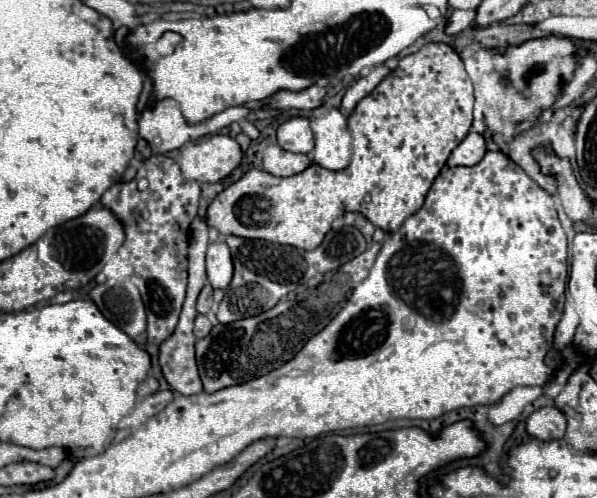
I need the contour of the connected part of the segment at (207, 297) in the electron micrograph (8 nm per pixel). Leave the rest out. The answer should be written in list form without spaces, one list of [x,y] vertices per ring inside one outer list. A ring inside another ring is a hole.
[[[205,284],[205,288],[199,294],[199,300],[197,300],[197,312],[207,314],[211,310],[211,306],[213,306],[213,288],[209,284]]]

